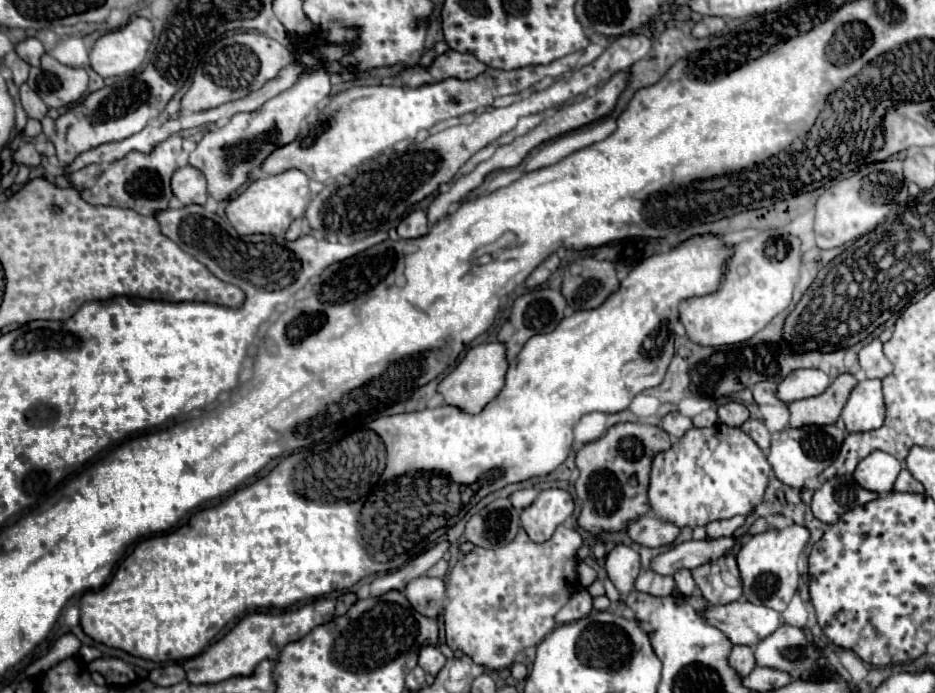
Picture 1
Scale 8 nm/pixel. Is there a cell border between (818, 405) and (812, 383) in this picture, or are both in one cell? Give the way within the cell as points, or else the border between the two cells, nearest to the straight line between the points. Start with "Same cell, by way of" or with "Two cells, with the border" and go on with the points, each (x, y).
Two cells, with the border (785, 404), (796, 402), (797, 400), (804, 400), (805, 398), (812, 398), (813, 396), (820, 396), (832, 384), (832, 379)

